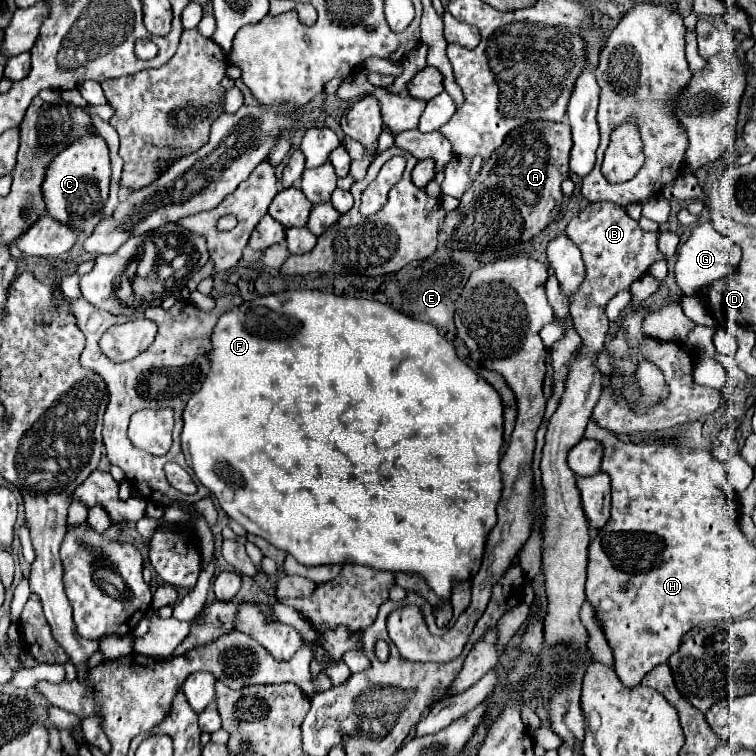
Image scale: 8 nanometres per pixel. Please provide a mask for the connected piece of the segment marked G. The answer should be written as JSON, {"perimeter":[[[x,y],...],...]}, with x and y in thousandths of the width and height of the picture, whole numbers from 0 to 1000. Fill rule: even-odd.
{"perimeter":[[[939,292],[926,295],[923,300],[918,300],[915,311],[910,313],[910,319],[899,327],[897,332],[897,348],[894,348],[894,374],[902,382],[905,390],[923,390],[926,382],[947,369],[960,366],[963,361],[968,361],[974,356],[974,351],[979,348],[979,327],[971,324],[963,313],[952,311]]]}

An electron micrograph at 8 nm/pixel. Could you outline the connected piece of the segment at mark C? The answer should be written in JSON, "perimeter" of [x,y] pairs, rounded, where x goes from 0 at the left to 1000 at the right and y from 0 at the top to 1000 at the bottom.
{"perimeter":[[[119,176],[98,187],[90,197],[77,202],[66,216],[58,237],[58,263],[63,282],[95,300],[108,303],[114,311],[122,308],[124,298],[138,287],[146,247],[146,200],[135,179]]]}

